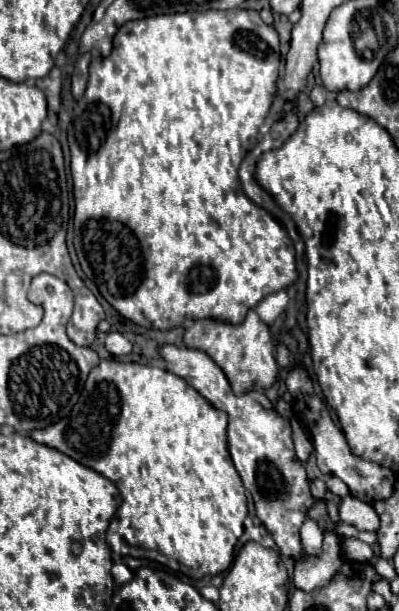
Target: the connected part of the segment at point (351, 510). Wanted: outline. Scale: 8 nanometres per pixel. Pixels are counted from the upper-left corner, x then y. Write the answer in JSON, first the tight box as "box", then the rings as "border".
{"box":[339,496,379,532],"border":[[[345,496],[339,504],[339,516],[345,524],[355,526],[357,530],[369,530],[369,532],[377,532],[379,528],[379,516],[373,510],[373,506],[369,506],[367,502],[361,502],[353,496]]]}

